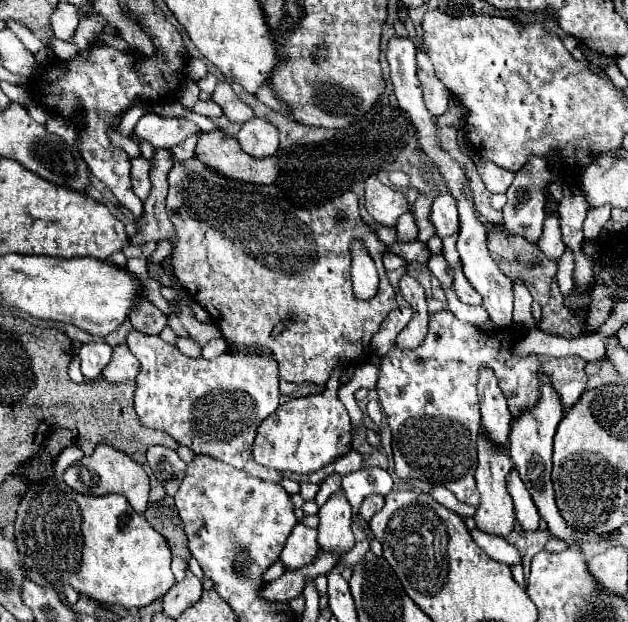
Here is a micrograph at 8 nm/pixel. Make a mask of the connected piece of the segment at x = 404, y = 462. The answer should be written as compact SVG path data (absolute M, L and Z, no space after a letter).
M450 310L436 312L430 316L428 322L428 334L424 342L416 350L400 350L394 346L386 356L380 358L378 366L378 396L380 404L386 412L388 424L392 428L392 448L394 448L394 470L400 480L418 478L426 480L436 486L446 486L460 502L478 506L480 494L476 490L476 436L478 436L478 424L480 424L480 410L478 410L478 394L476 394L476 382L478 382L478 368L488 366L494 370L498 379L498 385L503 390L509 410L512 416L520 414L520 410L532 406L538 400L538 380L536 374L542 370L550 374L554 388L558 390L564 406L574 406L578 398L582 396L586 388L586 362L576 356L566 358L546 358L546 356L526 356L518 358L512 354L512 342L516 340L516 334L512 328L496 328L494 334L482 334L476 326L460 322Z

